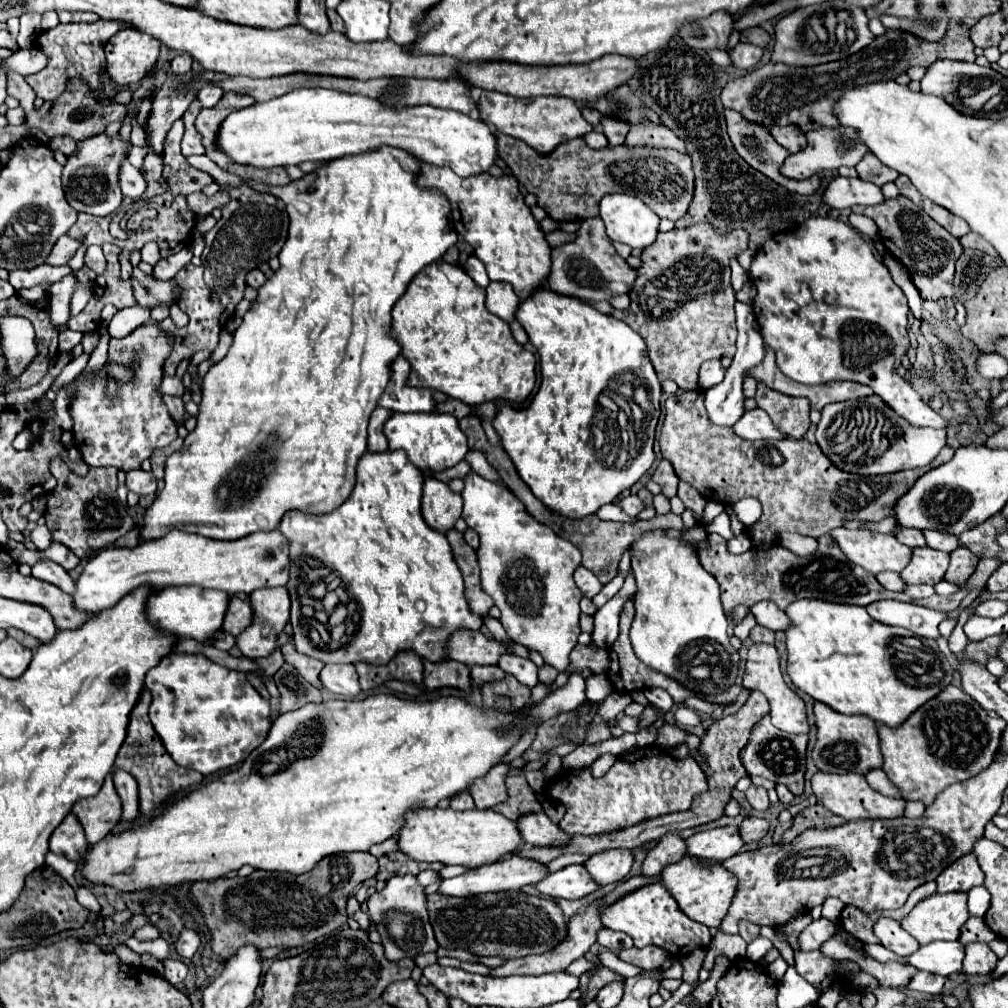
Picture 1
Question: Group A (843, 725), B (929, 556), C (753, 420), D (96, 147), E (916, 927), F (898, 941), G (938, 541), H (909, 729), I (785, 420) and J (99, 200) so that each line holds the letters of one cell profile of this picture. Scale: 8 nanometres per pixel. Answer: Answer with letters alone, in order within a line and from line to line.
A
B
C
D J
E
F
G
H
I

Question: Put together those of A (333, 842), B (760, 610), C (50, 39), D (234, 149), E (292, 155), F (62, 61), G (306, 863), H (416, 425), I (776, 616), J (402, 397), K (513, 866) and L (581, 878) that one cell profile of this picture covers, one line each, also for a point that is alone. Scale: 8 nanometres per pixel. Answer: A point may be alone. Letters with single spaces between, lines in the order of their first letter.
A G
B I
C F
D E
H
J
K
L

